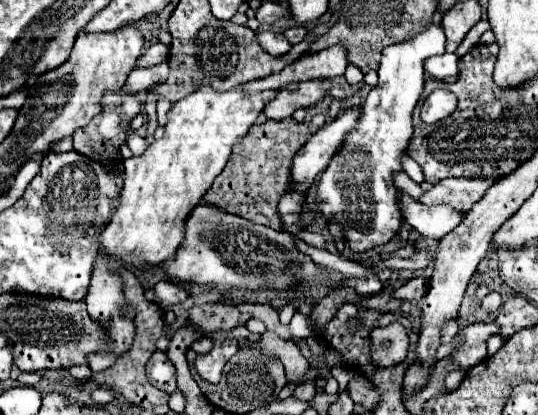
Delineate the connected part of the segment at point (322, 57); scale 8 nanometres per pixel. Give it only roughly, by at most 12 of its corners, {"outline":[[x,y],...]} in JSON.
{"outline":[[328,47],[244,85],[252,95],[346,71],[346,51]]}

